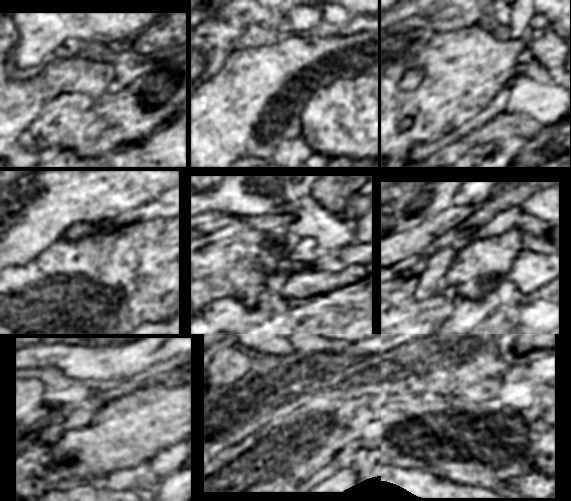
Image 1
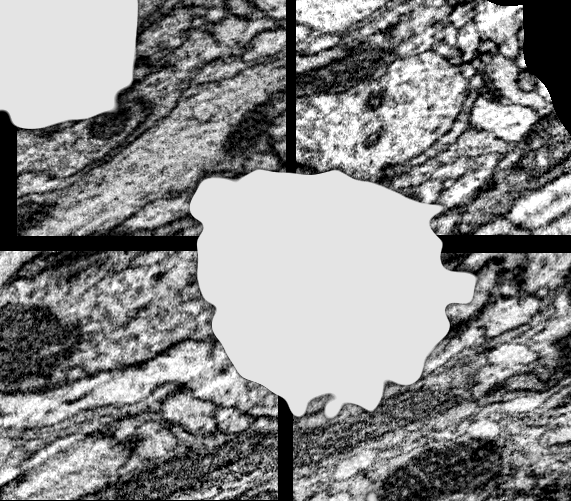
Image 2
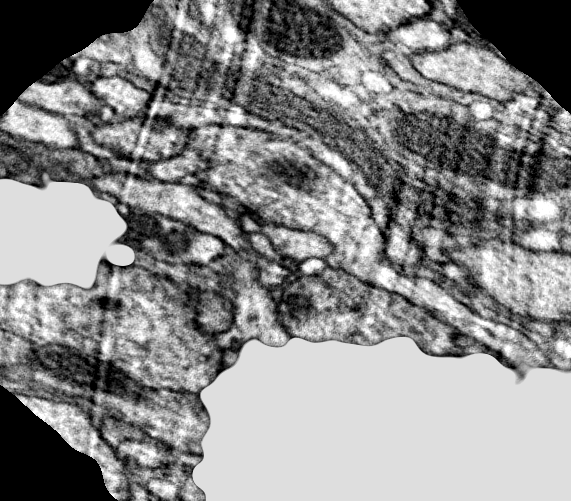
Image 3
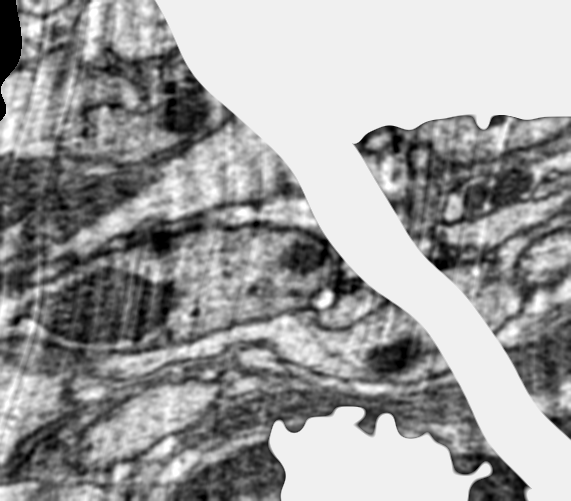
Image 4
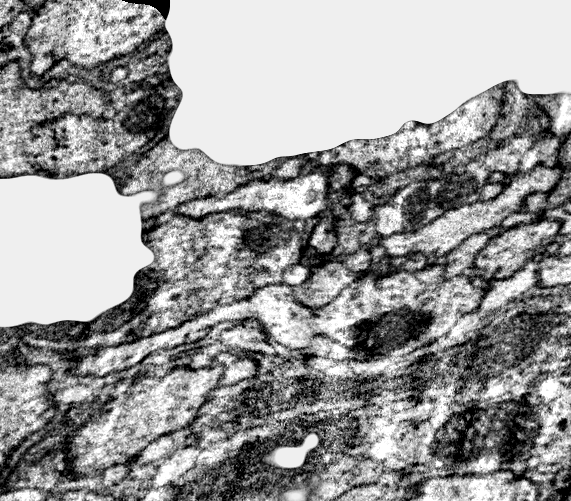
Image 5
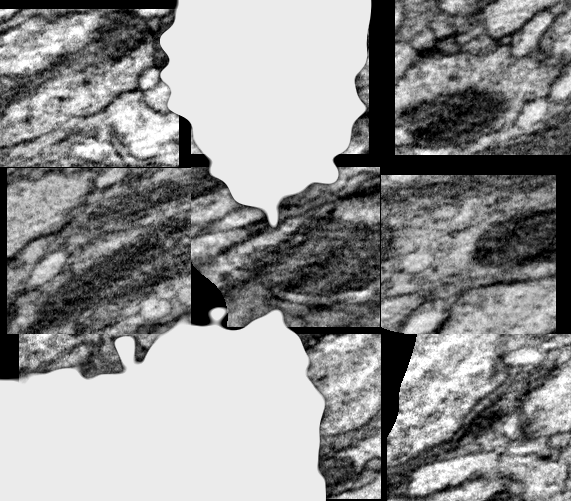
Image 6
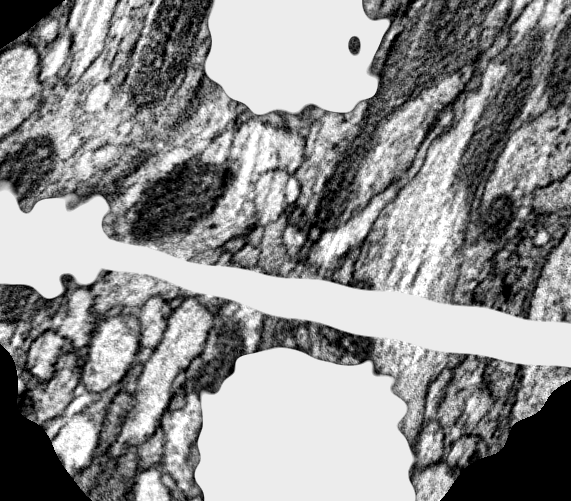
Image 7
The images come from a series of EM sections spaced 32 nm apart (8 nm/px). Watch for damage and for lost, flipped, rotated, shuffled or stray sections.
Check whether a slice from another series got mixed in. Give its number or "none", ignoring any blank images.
none

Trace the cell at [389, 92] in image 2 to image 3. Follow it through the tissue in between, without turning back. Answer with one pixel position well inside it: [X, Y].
[48, 298]

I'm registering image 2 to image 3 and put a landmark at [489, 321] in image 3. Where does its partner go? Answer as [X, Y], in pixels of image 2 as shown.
[75, 411]

